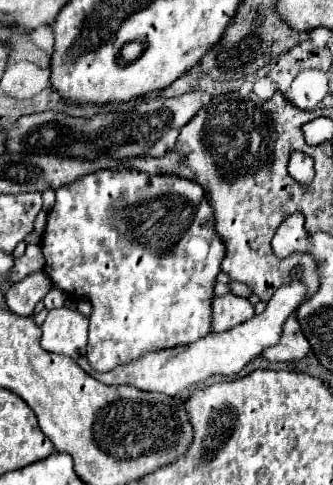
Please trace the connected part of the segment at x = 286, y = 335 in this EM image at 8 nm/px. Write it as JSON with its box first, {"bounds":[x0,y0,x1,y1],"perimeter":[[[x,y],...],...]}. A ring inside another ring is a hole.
{"bounds":[262,315,308,361],"perimeter":[[[292,315],[282,329],[282,337],[278,345],[264,349],[262,357],[268,361],[300,361],[306,353],[308,353],[308,345],[306,347],[302,345],[302,331],[296,321],[296,315]]]}

